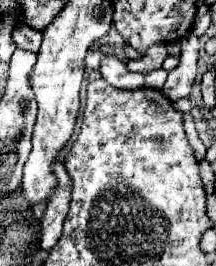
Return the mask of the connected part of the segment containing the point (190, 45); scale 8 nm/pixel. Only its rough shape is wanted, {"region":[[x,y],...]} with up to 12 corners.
{"region":[[181,40],[181,62],[169,72],[163,94],[175,102],[189,96],[197,78],[199,40]]}

